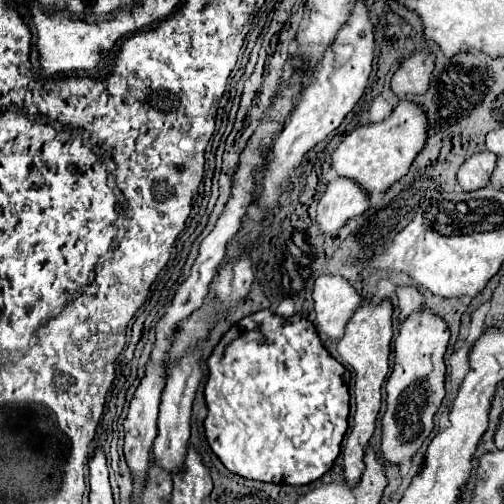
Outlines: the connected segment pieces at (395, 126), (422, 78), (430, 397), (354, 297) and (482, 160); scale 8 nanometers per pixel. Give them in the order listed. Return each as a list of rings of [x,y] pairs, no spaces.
[[[401,100],[387,120],[361,126],[345,136],[337,150],[333,150],[331,154],[331,166],[337,176],[353,180],[367,196],[375,196],[379,192],[385,192],[393,182],[409,172],[409,166],[415,160],[417,152],[425,146],[425,130],[427,118],[423,110],[409,100]]]
[[[419,52],[407,58],[399,70],[391,78],[391,92],[399,98],[405,96],[419,96],[425,94],[429,88],[429,76],[433,70],[433,54],[431,52]]]
[[[423,308],[417,314],[411,314],[399,326],[395,338],[395,358],[393,370],[385,384],[387,410],[383,416],[383,434],[381,434],[381,460],[391,466],[401,466],[405,458],[413,458],[421,448],[423,440],[433,430],[433,416],[441,406],[445,396],[445,350],[449,342],[447,324],[433,316],[431,310]]]
[[[321,274],[315,280],[313,302],[317,324],[329,338],[341,338],[341,334],[345,332],[345,324],[349,322],[349,316],[355,314],[361,300],[363,298],[355,292],[355,288],[341,276]]]
[[[489,150],[477,152],[463,162],[463,166],[457,172],[457,182],[465,192],[485,188],[495,170],[495,164],[497,164],[497,156],[493,152]]]

